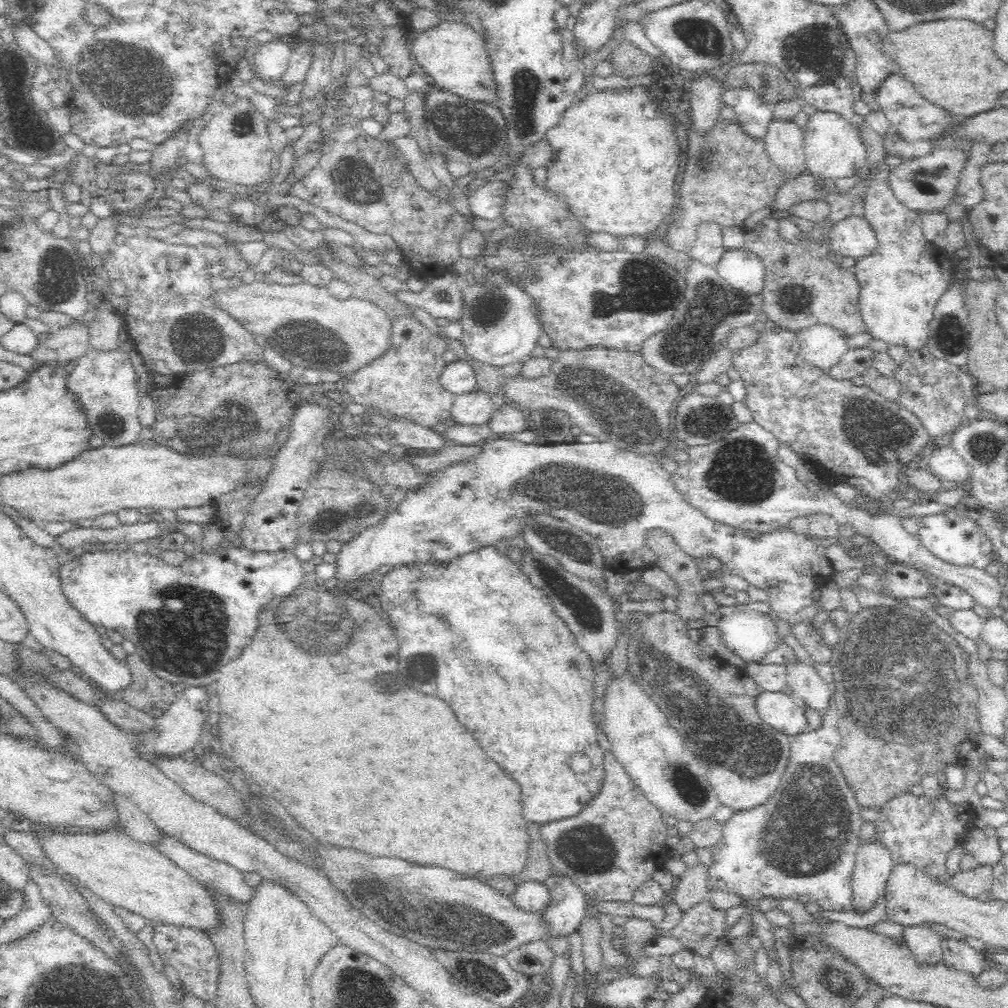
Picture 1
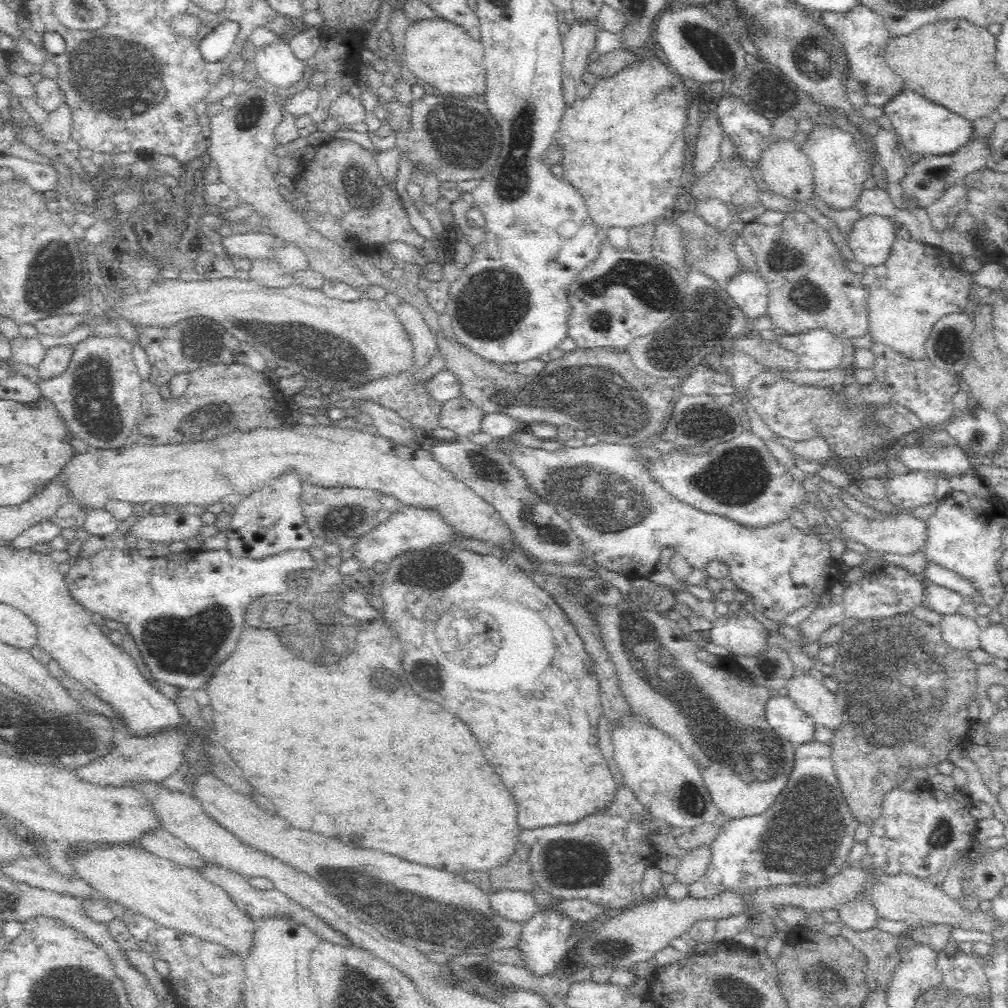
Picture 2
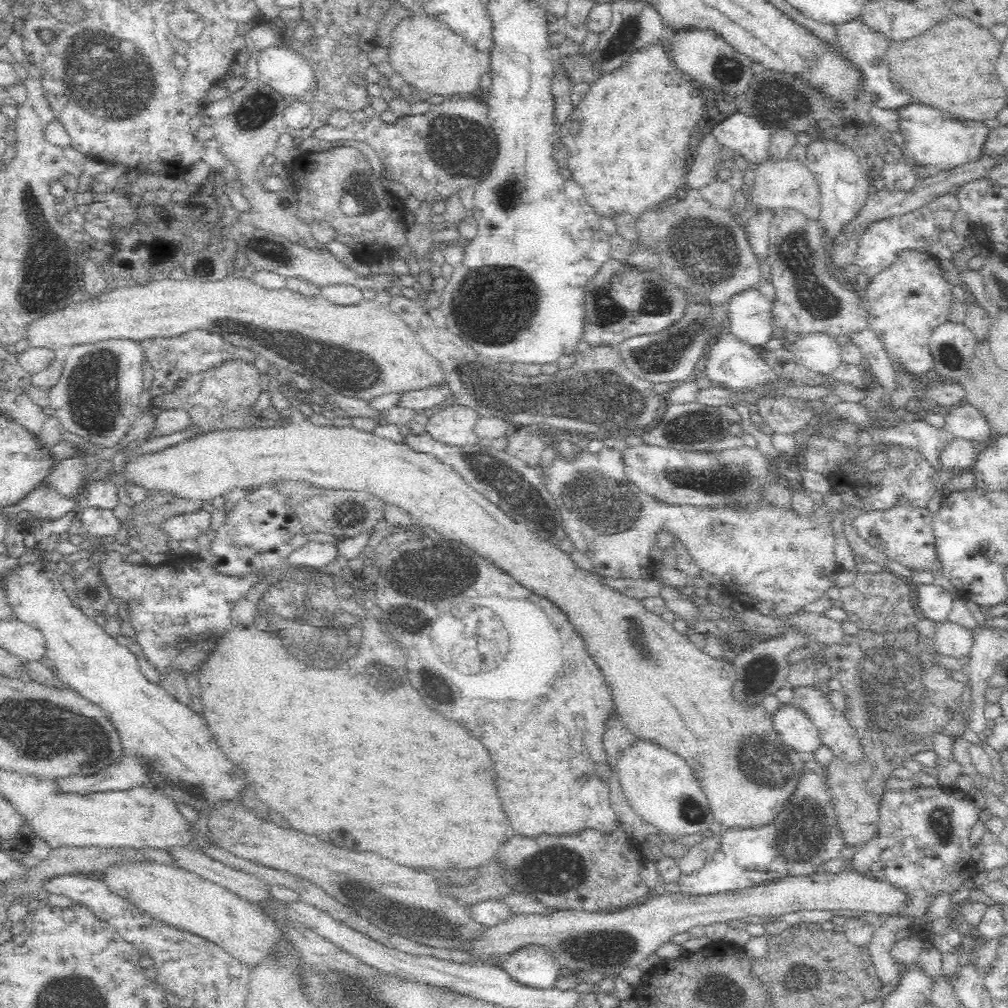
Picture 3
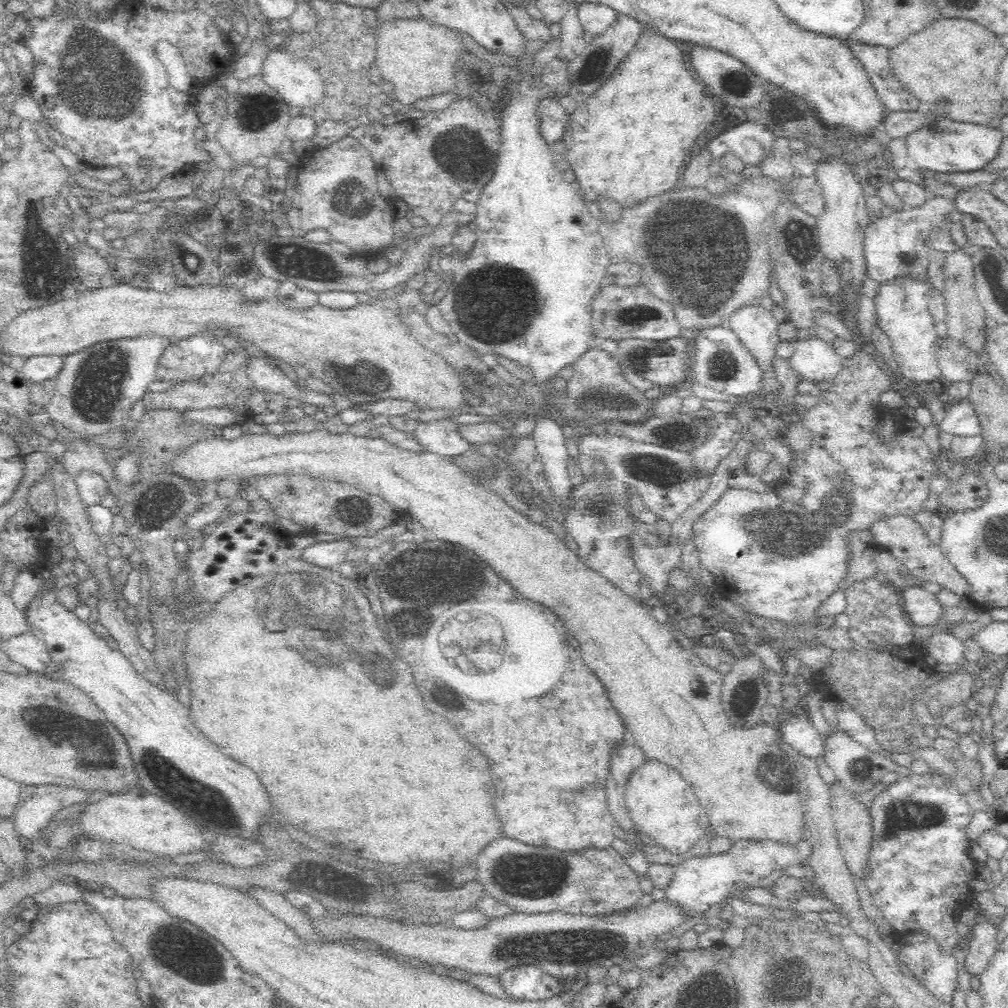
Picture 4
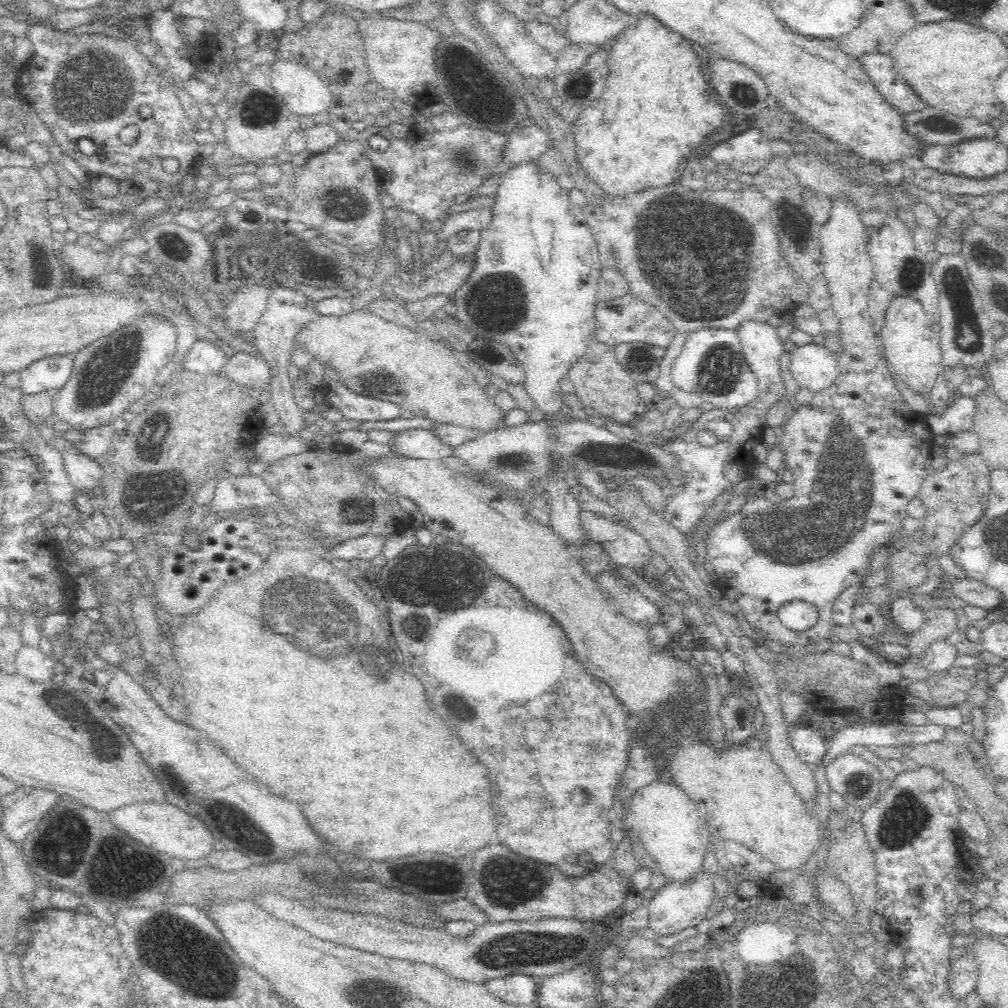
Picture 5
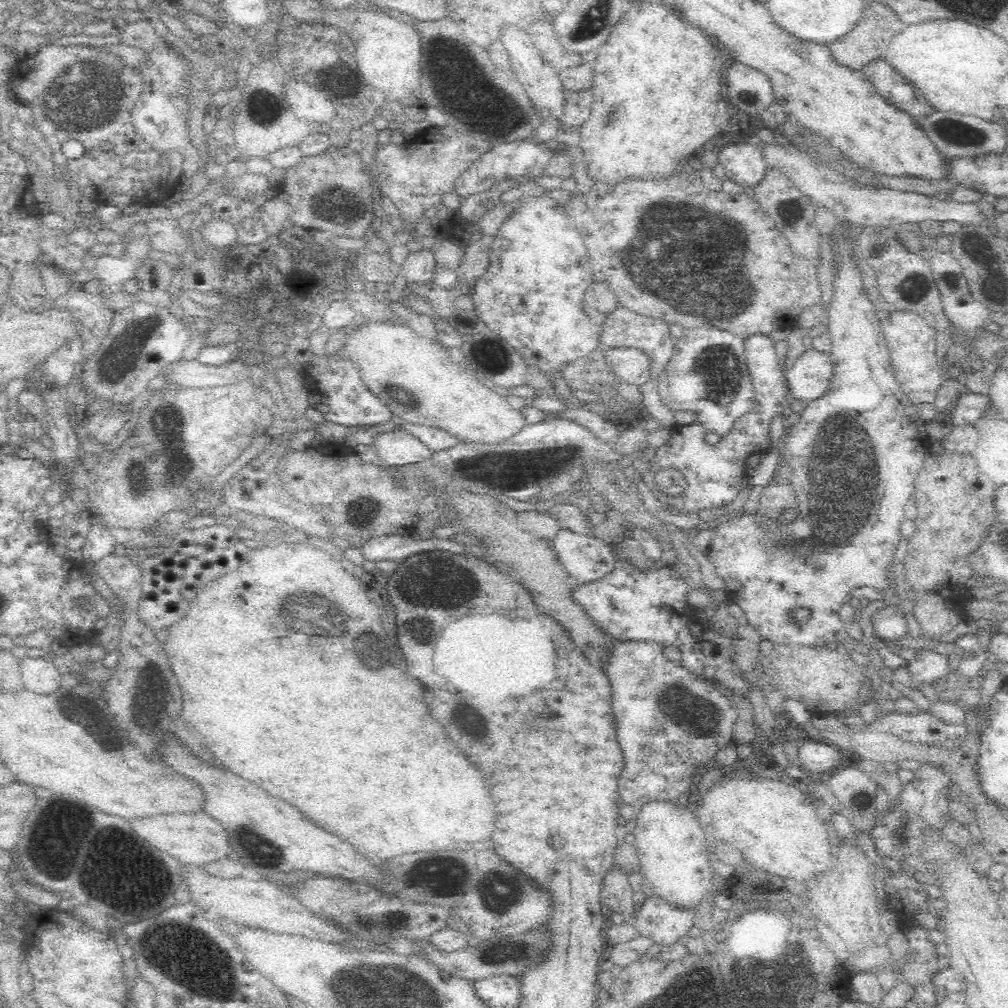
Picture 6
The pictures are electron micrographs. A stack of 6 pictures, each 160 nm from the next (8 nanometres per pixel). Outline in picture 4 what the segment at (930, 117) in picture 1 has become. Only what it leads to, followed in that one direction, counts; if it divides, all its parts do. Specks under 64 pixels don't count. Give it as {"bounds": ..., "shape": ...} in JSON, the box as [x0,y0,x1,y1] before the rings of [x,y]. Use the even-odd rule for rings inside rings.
{"bounds":[905,122,1004,173],"shape":[[[948,122],[946,130],[922,129],[905,138],[905,145],[913,166],[932,173],[978,172],[988,169],[999,155],[1004,135],[987,125]]]}

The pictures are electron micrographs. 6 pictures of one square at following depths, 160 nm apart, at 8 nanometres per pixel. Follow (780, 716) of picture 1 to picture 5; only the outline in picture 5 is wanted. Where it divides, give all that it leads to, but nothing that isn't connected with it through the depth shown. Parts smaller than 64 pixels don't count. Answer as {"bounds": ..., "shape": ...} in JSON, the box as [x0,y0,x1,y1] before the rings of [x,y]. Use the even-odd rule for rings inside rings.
{"bounds":[789,726,827,766],"shape":[[[796,726],[789,732],[791,745],[800,762],[815,766],[827,755],[827,744],[824,733],[812,731],[808,726]]]}

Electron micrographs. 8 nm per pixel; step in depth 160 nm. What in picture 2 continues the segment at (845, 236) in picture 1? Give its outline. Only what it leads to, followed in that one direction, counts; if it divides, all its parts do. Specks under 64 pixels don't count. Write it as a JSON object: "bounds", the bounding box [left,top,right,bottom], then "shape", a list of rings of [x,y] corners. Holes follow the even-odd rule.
{"bounds":[848,214,902,268],"shape":[[[876,214],[866,216],[854,225],[848,246],[864,268],[880,266],[892,255],[892,246],[902,229],[890,218]]]}

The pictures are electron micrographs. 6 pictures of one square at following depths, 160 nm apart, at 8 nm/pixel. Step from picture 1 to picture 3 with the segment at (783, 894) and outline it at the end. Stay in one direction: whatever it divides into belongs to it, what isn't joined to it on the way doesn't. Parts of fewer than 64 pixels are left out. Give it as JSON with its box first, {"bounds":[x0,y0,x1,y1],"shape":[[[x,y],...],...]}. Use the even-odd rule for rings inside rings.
{"bounds":[676,757,844,895],"shape":[[[811,757],[805,760],[807,765],[802,766],[802,782],[792,798],[792,804],[784,808],[784,816],[780,816],[776,824],[762,830],[723,830],[718,852],[707,857],[694,872],[680,874],[676,882],[680,894],[722,895],[786,876],[810,876],[828,860],[841,857],[844,846],[829,804],[825,769]]]}

